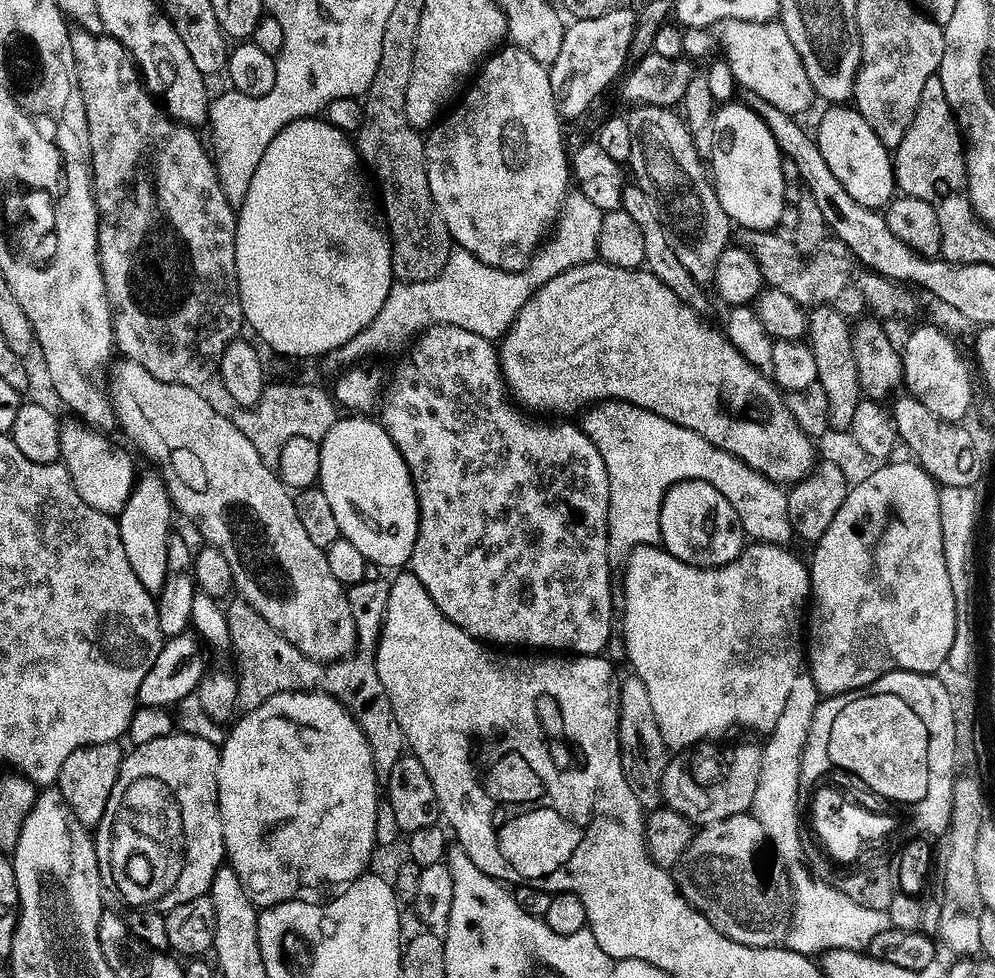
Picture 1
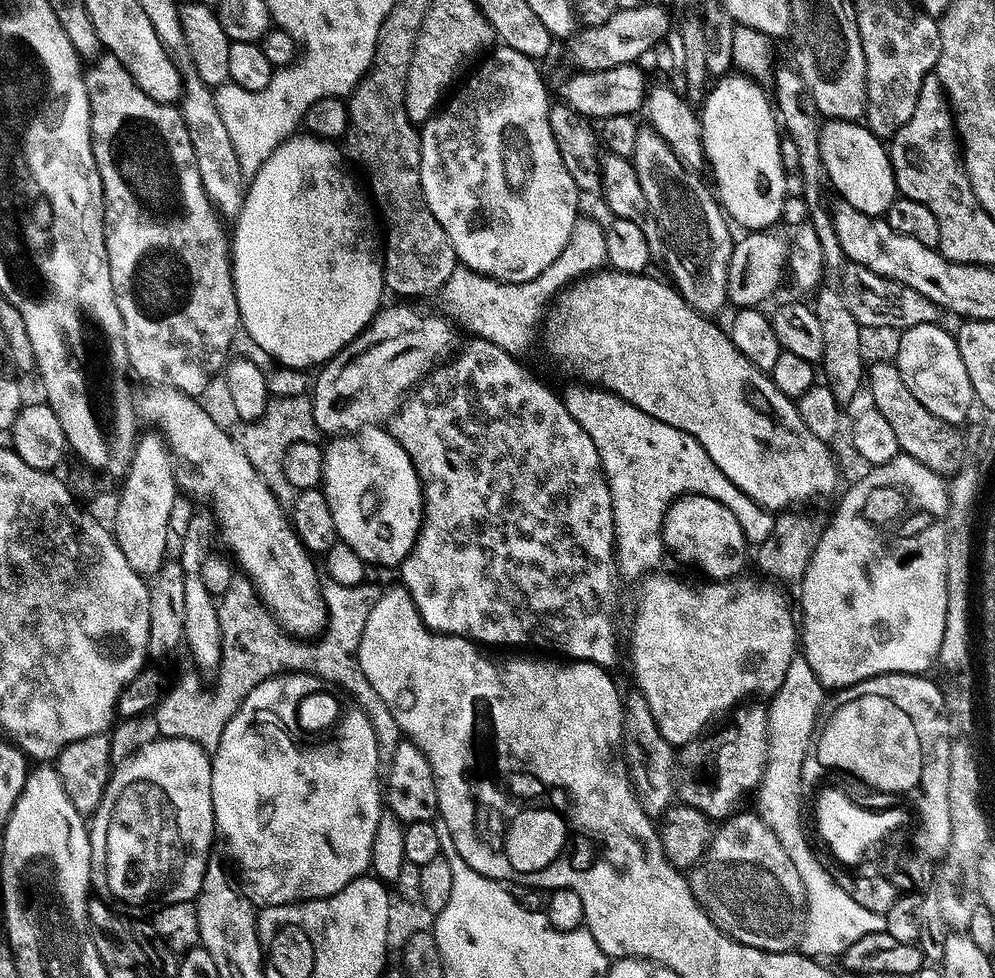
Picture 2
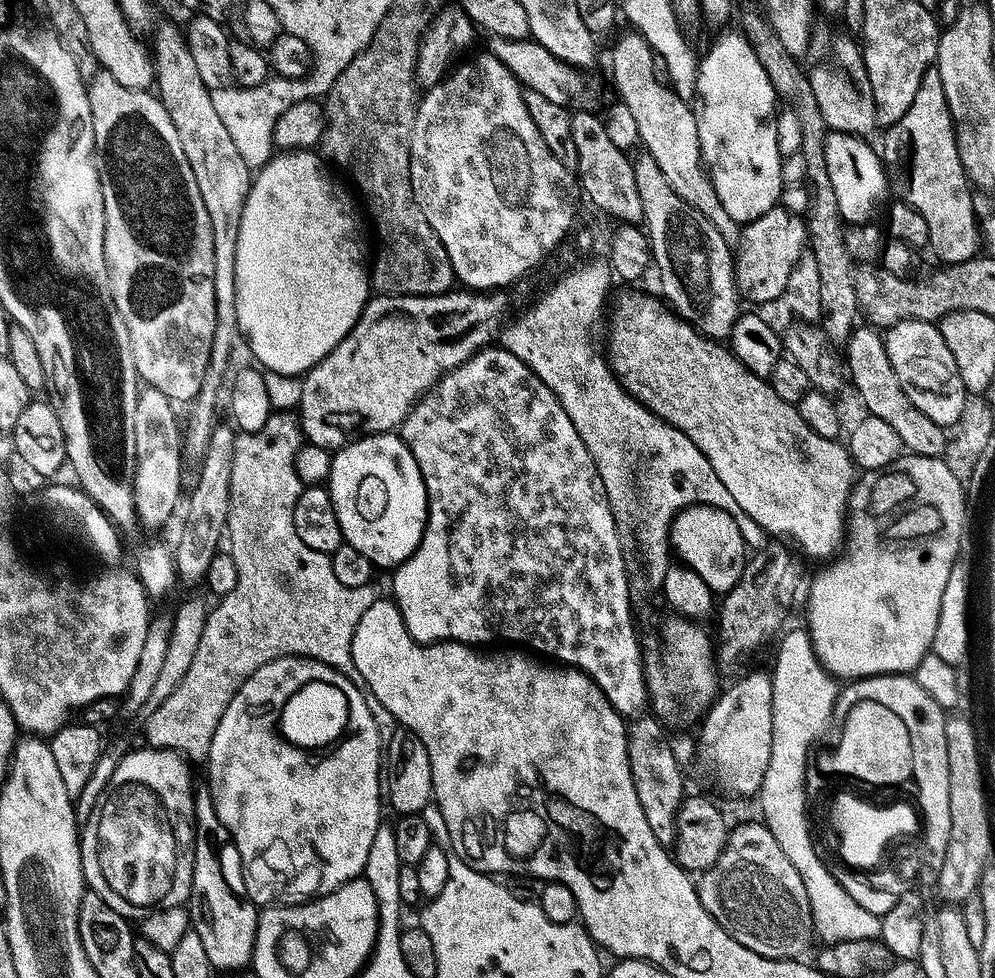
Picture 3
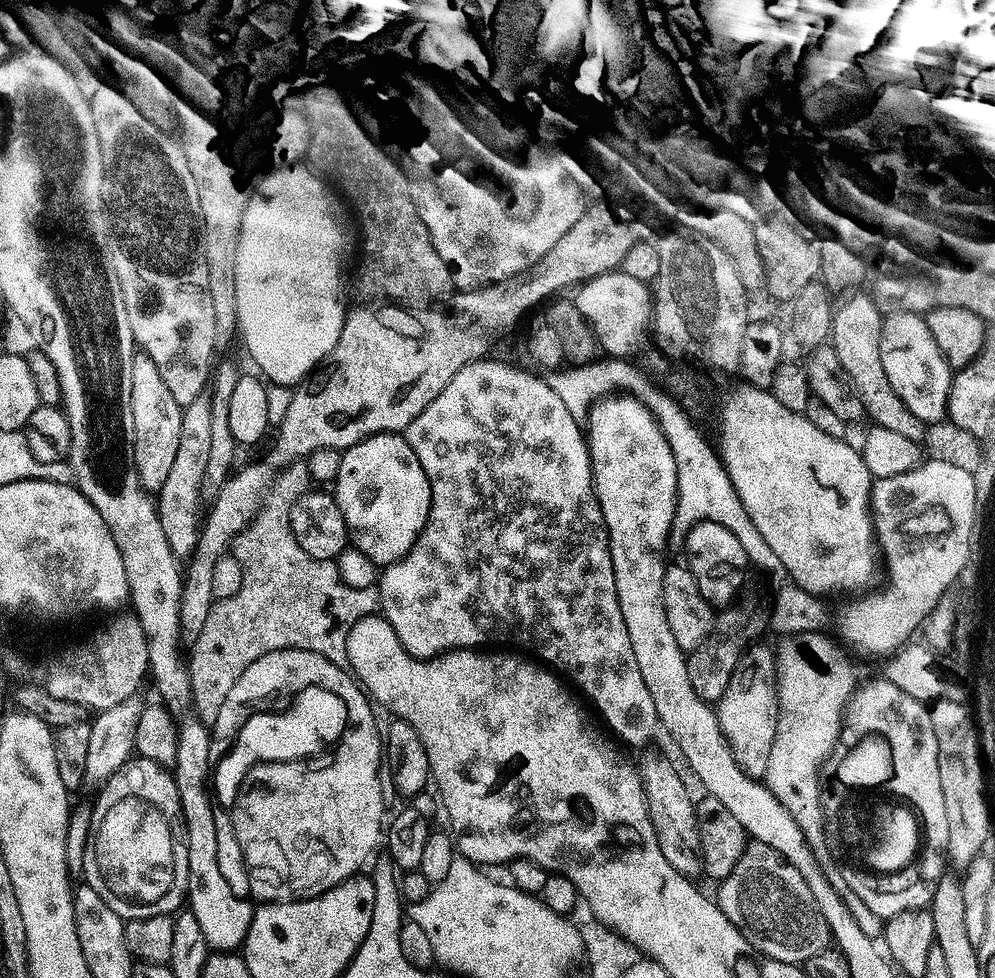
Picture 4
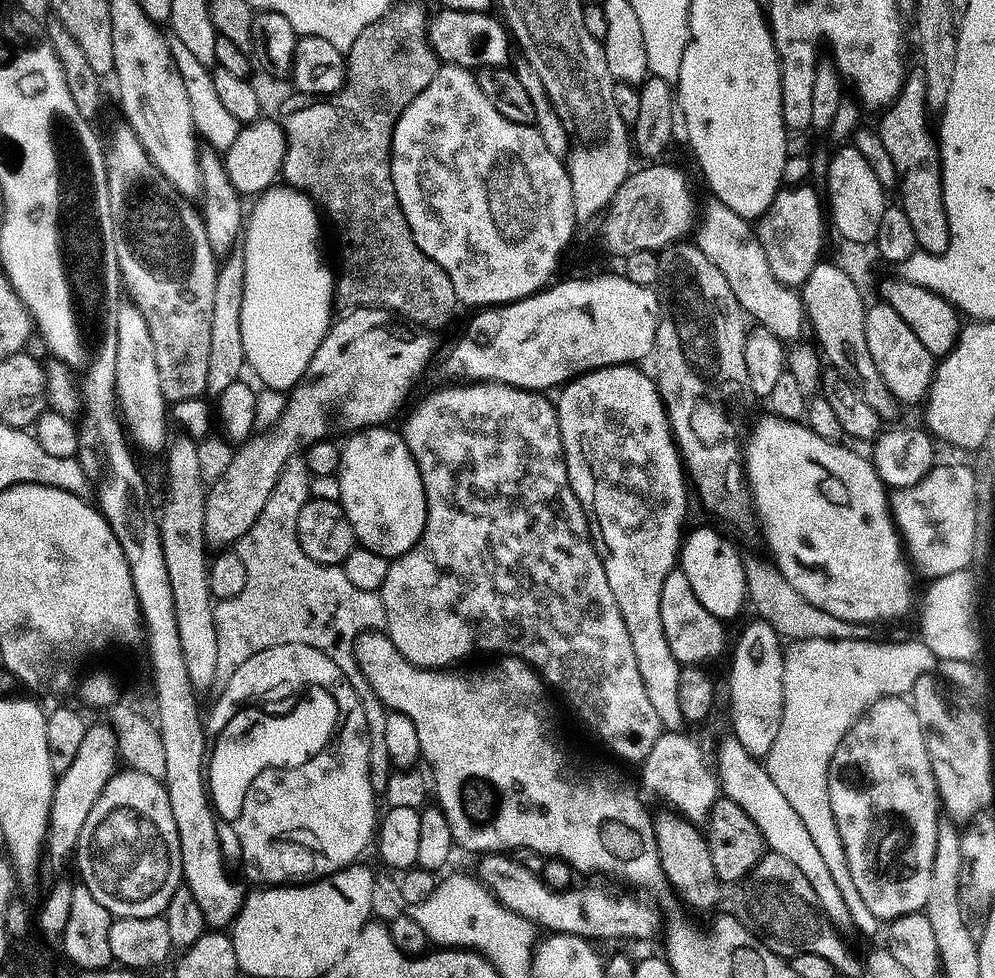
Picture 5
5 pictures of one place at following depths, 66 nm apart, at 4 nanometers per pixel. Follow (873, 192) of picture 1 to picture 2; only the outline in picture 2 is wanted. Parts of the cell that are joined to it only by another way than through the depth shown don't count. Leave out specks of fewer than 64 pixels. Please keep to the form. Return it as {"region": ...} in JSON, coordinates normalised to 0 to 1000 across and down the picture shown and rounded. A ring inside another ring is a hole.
{"region":[[[849,123],[831,124],[824,132],[826,141],[826,166],[830,184],[840,191],[840,200],[843,203],[854,207],[858,215],[866,215],[866,219],[874,219],[885,223],[891,222],[896,217],[896,208],[903,203],[901,194],[901,179],[896,173],[896,161],[889,144],[883,143],[881,139],[867,126],[855,127]]]}

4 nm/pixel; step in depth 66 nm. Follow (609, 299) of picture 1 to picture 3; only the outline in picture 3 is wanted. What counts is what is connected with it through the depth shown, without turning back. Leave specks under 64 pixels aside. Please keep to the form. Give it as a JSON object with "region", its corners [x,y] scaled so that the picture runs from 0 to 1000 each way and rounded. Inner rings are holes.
{"region":[[[643,297],[632,298],[635,299],[632,303],[627,303],[620,309],[619,324],[616,327],[614,324],[613,338],[609,344],[609,364],[620,389],[646,417],[652,417],[661,427],[665,427],[673,436],[677,436],[682,442],[689,444],[689,448],[693,448],[693,452],[697,452],[697,456],[702,456],[702,460],[706,460],[706,464],[710,464],[714,476],[718,476],[722,489],[726,489],[726,497],[730,497],[730,501],[734,501],[734,505],[738,505],[738,513],[742,513],[742,517],[746,517],[746,521],[750,521],[750,526],[754,526],[754,530],[758,530],[758,534],[762,534],[762,538],[766,538],[769,546],[773,549],[796,548],[797,554],[804,556],[805,562],[814,572],[824,573],[823,575],[835,574],[850,555],[852,514],[856,512],[856,502],[862,494],[862,479],[857,473],[853,459],[847,453],[822,448],[822,444],[818,444],[818,440],[814,440],[814,436],[810,436],[810,431],[806,431],[803,416],[786,411],[786,407],[782,407],[782,403],[778,403],[773,390],[754,382],[754,378],[750,378],[750,374],[746,374],[746,370],[735,355],[725,354],[721,349],[713,348],[711,344],[701,339],[694,331],[683,326],[666,306],[658,307],[655,303],[646,303],[645,300],[639,298]]]}

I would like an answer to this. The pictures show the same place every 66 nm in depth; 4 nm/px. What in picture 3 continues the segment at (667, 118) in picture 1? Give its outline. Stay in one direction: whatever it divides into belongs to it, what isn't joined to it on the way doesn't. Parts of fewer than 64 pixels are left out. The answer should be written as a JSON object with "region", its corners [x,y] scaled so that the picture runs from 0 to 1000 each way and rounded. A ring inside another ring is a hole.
{"region":[[[652,157],[645,158],[642,165],[638,165],[639,185],[643,201],[647,208],[647,223],[649,236],[655,247],[655,265],[658,277],[663,277],[663,294],[666,306],[672,315],[683,326],[694,331],[701,339],[711,344],[713,348],[728,350],[735,345],[741,329],[746,322],[746,304],[740,294],[740,268],[738,254],[722,239],[722,235],[708,222],[702,214],[692,211],[675,193],[675,187],[669,182],[669,178],[662,173],[661,166]]]}

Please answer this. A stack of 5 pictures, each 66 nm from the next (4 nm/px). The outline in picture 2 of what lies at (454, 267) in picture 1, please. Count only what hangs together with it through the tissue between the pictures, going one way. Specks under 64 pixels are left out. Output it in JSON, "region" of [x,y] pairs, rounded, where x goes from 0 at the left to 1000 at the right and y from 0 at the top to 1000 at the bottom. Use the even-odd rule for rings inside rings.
{"region":[[[590,223],[581,225],[573,247],[570,248],[569,256],[565,258],[560,268],[557,268],[551,276],[546,277],[541,284],[529,289],[505,289],[503,286],[481,281],[468,273],[459,273],[442,301],[442,306],[445,307],[449,315],[447,318],[455,326],[458,326],[464,335],[466,333],[472,339],[471,343],[482,348],[495,350],[502,357],[509,358],[514,364],[524,365],[524,361],[534,354],[535,347],[538,344],[540,347],[541,336],[550,324],[554,311],[562,304],[563,300],[572,290],[579,289],[580,286],[595,281],[597,278],[604,277],[611,270],[608,239],[609,235],[605,229],[603,231],[599,226],[590,225]]]}

